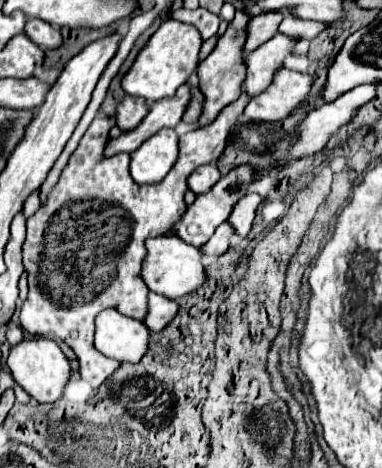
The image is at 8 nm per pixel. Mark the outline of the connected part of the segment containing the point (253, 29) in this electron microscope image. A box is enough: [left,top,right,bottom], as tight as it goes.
[246,13,284,51]

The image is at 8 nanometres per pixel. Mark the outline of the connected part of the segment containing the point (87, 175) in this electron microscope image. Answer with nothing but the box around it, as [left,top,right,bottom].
[20,89,250,387]

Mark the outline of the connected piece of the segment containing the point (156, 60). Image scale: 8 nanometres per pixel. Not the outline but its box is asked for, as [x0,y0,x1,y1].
[122,19,202,101]

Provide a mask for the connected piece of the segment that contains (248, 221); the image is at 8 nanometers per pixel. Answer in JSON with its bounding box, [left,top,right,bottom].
[230,193,264,237]

